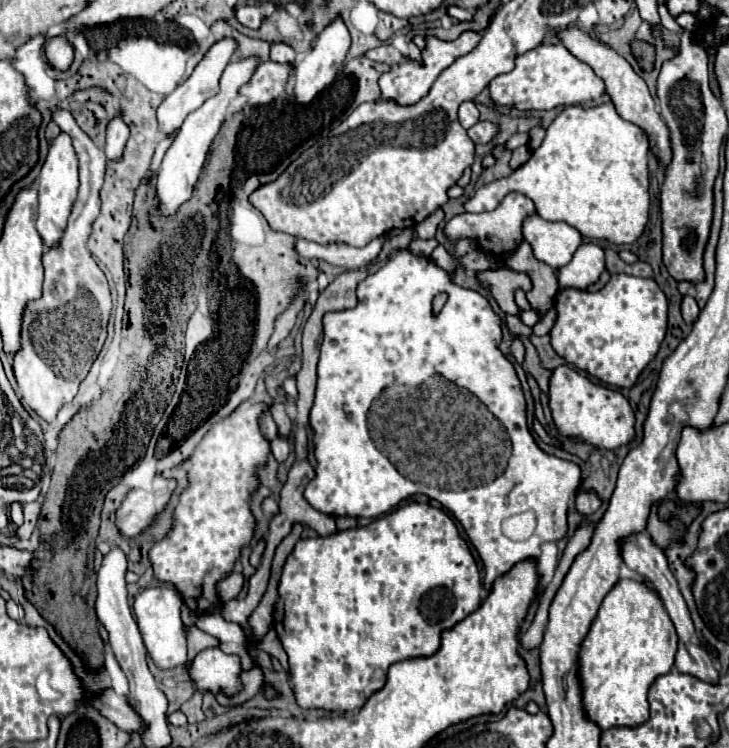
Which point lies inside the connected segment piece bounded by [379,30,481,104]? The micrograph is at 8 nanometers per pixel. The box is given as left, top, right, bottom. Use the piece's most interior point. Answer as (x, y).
(407, 82)

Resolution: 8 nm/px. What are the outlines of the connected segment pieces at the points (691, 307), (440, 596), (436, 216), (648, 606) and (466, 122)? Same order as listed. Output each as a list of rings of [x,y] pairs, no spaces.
[[[683,296],[683,300],[681,300],[681,314],[683,320],[687,324],[693,324],[695,322],[695,318],[697,318],[697,312],[699,312],[699,306],[697,306],[697,302],[695,302],[695,298],[693,296]]]
[[[411,502],[367,526],[335,532],[325,538],[299,540],[302,531],[303,526],[295,524],[275,550],[267,592],[249,618],[251,632],[257,640],[273,622],[283,650],[289,656],[289,684],[301,708],[325,708],[337,712],[359,710],[375,692],[379,692],[379,688],[383,688],[391,664],[435,654],[443,628],[451,628],[481,604],[477,562],[473,560],[467,542],[459,536],[455,522],[439,508]]]
[[[437,208],[431,216],[427,216],[423,222],[419,222],[419,224],[415,226],[417,236],[419,236],[419,238],[433,238],[433,236],[435,236],[435,230],[437,230],[437,226],[439,226],[441,222],[443,222],[443,210]]]
[[[641,578],[619,580],[601,602],[579,652],[587,716],[597,722],[601,730],[643,724],[649,718],[649,686],[657,676],[673,668],[677,646],[675,626],[657,590]]]
[[[463,102],[459,106],[459,122],[461,122],[461,126],[467,130],[473,124],[477,124],[477,120],[479,120],[479,110],[477,110],[475,102]]]

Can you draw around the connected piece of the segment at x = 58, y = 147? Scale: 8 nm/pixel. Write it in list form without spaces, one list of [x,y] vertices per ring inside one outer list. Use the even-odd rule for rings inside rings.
[[[59,132],[59,136],[49,144],[49,152],[47,158],[41,166],[41,174],[37,178],[37,186],[39,186],[39,216],[37,216],[37,232],[41,234],[45,246],[53,246],[59,242],[63,228],[67,224],[71,206],[77,198],[77,188],[79,188],[79,180],[77,180],[77,156],[75,156],[75,148],[71,144],[71,136],[67,136],[65,132]]]

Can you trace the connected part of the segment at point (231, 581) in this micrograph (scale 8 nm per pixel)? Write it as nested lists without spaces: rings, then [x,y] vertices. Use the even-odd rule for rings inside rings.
[[[233,572],[231,576],[225,576],[223,580],[219,580],[217,592],[219,592],[219,596],[225,598],[225,602],[227,602],[227,600],[231,600],[231,598],[235,598],[235,596],[239,594],[241,586],[243,586],[243,576],[241,576],[241,572]]]

